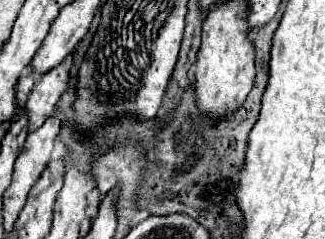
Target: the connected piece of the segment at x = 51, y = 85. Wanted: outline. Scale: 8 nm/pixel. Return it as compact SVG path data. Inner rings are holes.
M69 54L59 66L43 74L43 78L37 78L35 88L29 94L29 100L25 104L27 116L29 116L29 130L39 128L49 116L55 114L55 106L59 98L69 88L69 72L73 66L75 54Z

